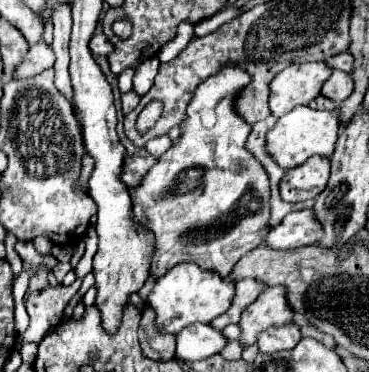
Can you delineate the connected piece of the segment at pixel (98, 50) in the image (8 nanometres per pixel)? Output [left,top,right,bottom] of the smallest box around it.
[90,34,112,56]

